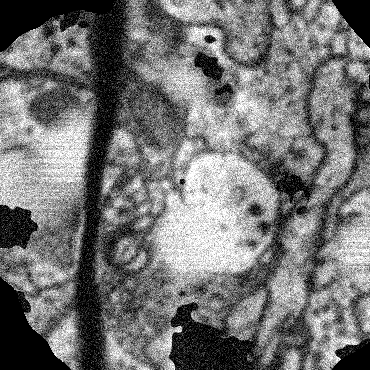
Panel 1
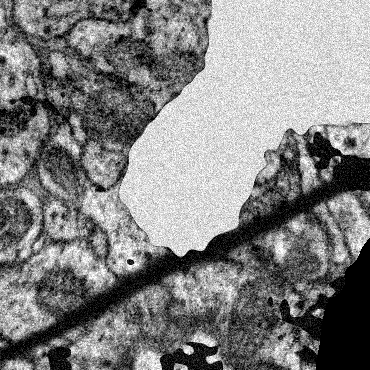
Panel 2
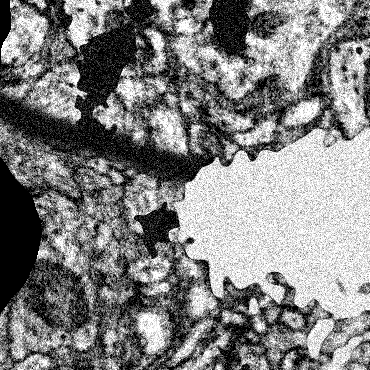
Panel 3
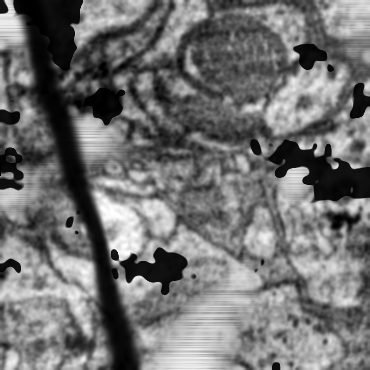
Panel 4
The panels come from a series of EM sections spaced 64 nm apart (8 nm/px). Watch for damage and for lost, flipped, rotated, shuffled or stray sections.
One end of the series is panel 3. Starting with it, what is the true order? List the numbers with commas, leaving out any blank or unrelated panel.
3, 2, 1, 4

